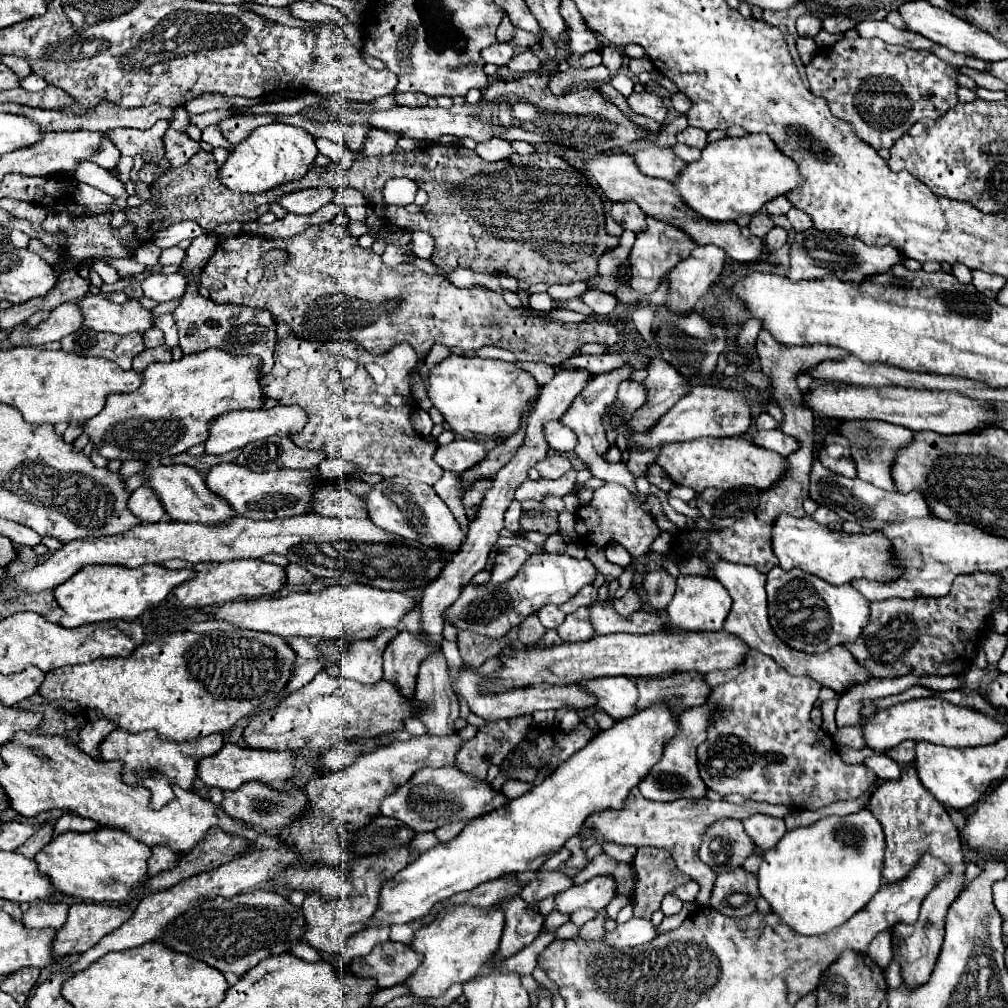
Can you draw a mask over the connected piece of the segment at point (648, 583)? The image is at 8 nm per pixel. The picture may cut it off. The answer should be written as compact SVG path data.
M660 569L660 571L650 571L646 577L644 577L644 591L646 591L646 597L648 597L648 603L654 611L662 611L668 607L668 603L672 601L674 597L674 591L676 591L676 579Z

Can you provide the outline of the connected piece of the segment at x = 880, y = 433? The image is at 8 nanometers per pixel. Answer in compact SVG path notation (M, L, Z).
M840 423L840 433L850 439L852 457L856 459L856 467L858 467L858 477L880 489L894 491L890 477L892 455L896 455L896 451L912 439L912 431L890 423Z

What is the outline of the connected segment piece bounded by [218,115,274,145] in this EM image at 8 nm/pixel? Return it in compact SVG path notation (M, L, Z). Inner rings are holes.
M240 115L240 117L228 117L228 119L220 121L218 127L220 127L224 139L234 145L240 139L244 139L244 135L248 135L254 127L266 125L270 121L274 121L274 119L268 117L268 115L256 115L256 117L244 117L244 115Z

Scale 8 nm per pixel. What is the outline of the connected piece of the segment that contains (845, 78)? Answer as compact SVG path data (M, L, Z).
M840 39L832 47L822 49L814 55L814 59L806 65L806 75L810 83L810 91L818 97L824 97L830 105L830 111L838 119L846 119L852 123L856 135L864 139L868 145L878 149L890 149L916 121L928 117L938 119L952 105L958 103L956 97L956 69L930 51L912 51L906 47L888 45L880 39Z

